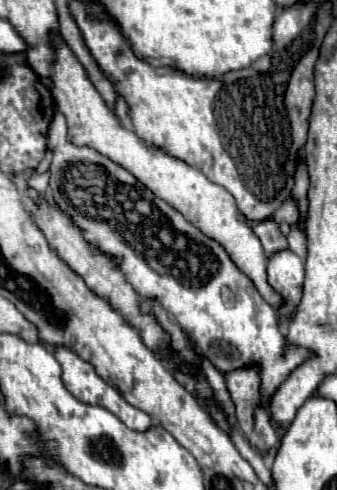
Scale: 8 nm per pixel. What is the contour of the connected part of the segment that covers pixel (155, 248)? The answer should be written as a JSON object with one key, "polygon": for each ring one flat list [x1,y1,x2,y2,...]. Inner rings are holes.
{"polygon":[[60,113,54,115,48,127,48,149,52,149,50,189,56,205,64,209,78,227,82,227,84,237,90,243,98,245,104,253,122,259,122,271,140,295,156,299,154,315,158,323,170,333,172,347,178,351,178,361,186,361,198,367,198,351,208,357,222,373,256,361,262,369,262,399,266,403,270,395,280,387,280,383,288,377,288,373,310,357,310,351,286,343,284,335,278,329,276,309,262,299,252,281,248,289,248,277,236,267,236,263,232,263,230,255,220,243,206,237,172,205,152,195,152,191,146,189,124,167,112,163,108,157,90,147,76,147,68,143,66,133,60,129,60,121,64,119,58,119,58,115]]}

